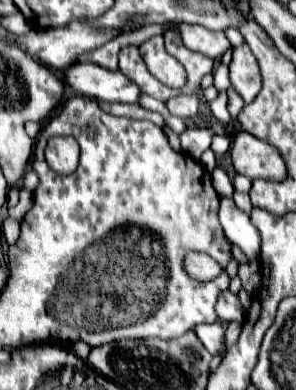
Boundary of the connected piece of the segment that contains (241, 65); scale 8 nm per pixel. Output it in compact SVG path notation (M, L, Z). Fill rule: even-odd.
M247 44L233 48L233 60L229 64L229 78L231 86L243 98L245 104L253 102L255 96L263 88L263 78L259 72L259 64Z

